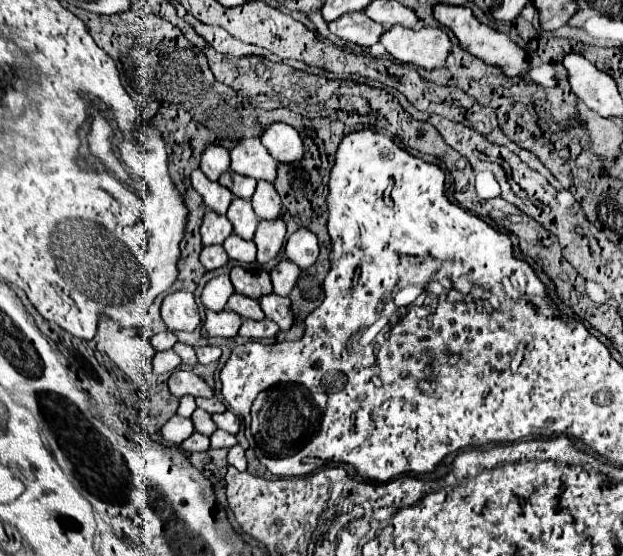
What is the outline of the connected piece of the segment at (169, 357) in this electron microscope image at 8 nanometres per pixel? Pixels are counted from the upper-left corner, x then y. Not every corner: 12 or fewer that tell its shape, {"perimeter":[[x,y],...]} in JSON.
{"perimeter":[[172,351],[154,355],[154,373],[172,373],[180,367],[180,357]]}

